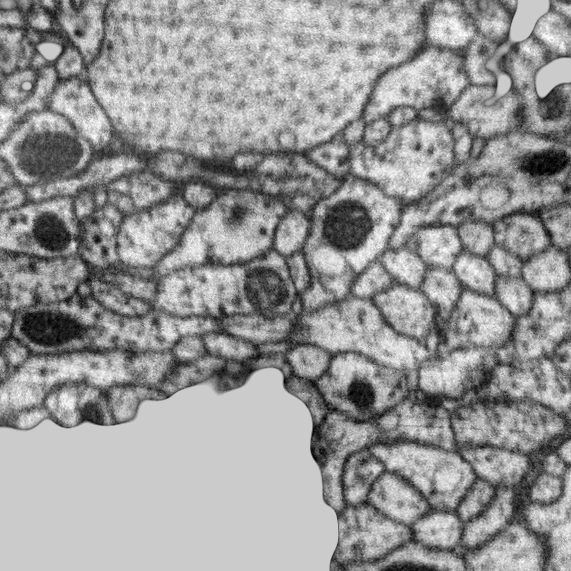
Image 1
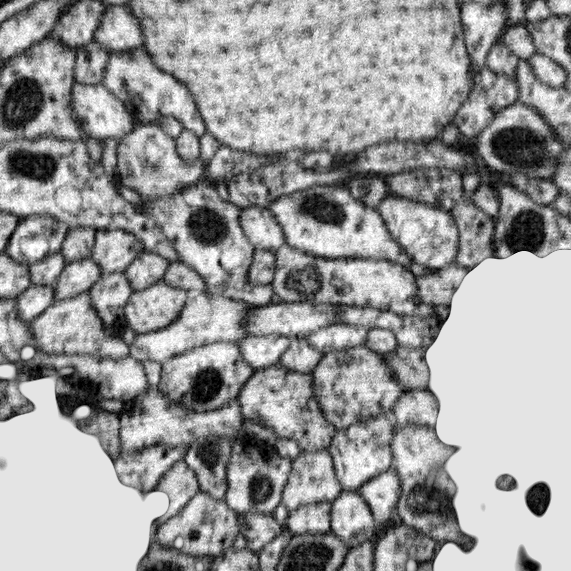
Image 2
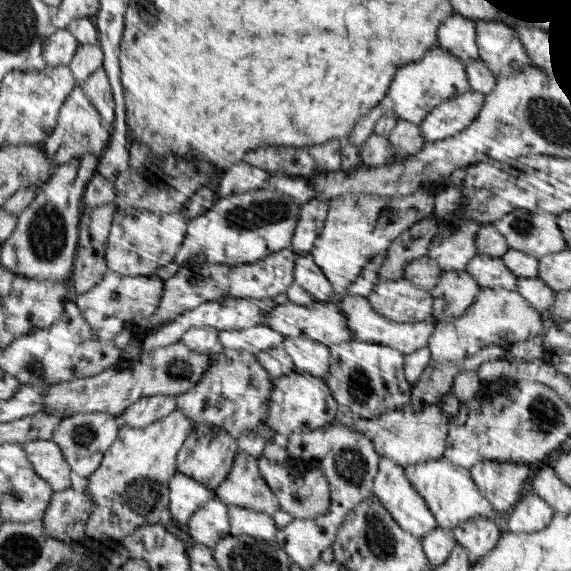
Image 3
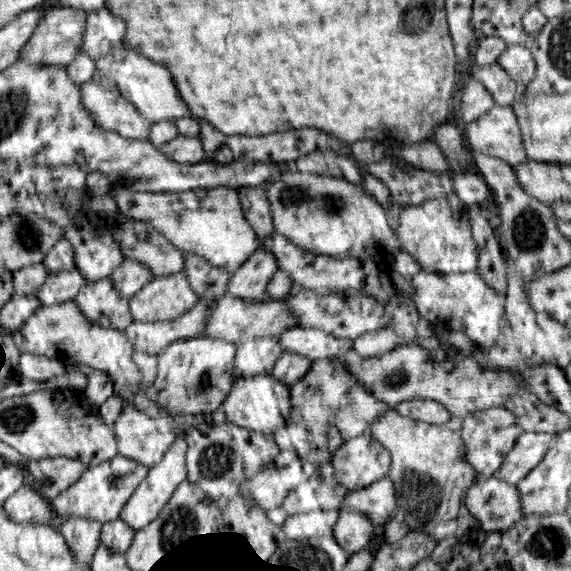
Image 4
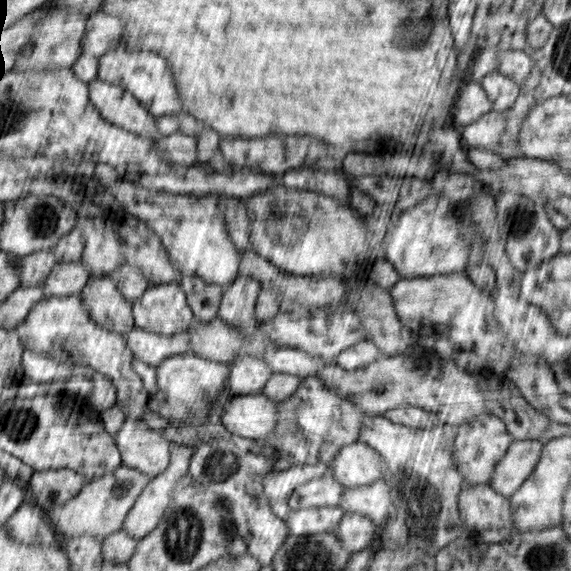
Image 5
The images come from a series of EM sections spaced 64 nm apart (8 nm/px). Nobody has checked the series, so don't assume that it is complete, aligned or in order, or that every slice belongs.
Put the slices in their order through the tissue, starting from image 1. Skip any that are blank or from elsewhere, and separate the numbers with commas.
1, 2, 3, 4, 5

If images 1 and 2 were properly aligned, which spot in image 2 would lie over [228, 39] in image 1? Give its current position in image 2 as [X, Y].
[325, 38]

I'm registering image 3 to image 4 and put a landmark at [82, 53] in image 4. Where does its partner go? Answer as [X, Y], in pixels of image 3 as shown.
[482, 66]

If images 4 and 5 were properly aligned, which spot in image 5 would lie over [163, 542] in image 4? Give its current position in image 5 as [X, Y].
[170, 545]

